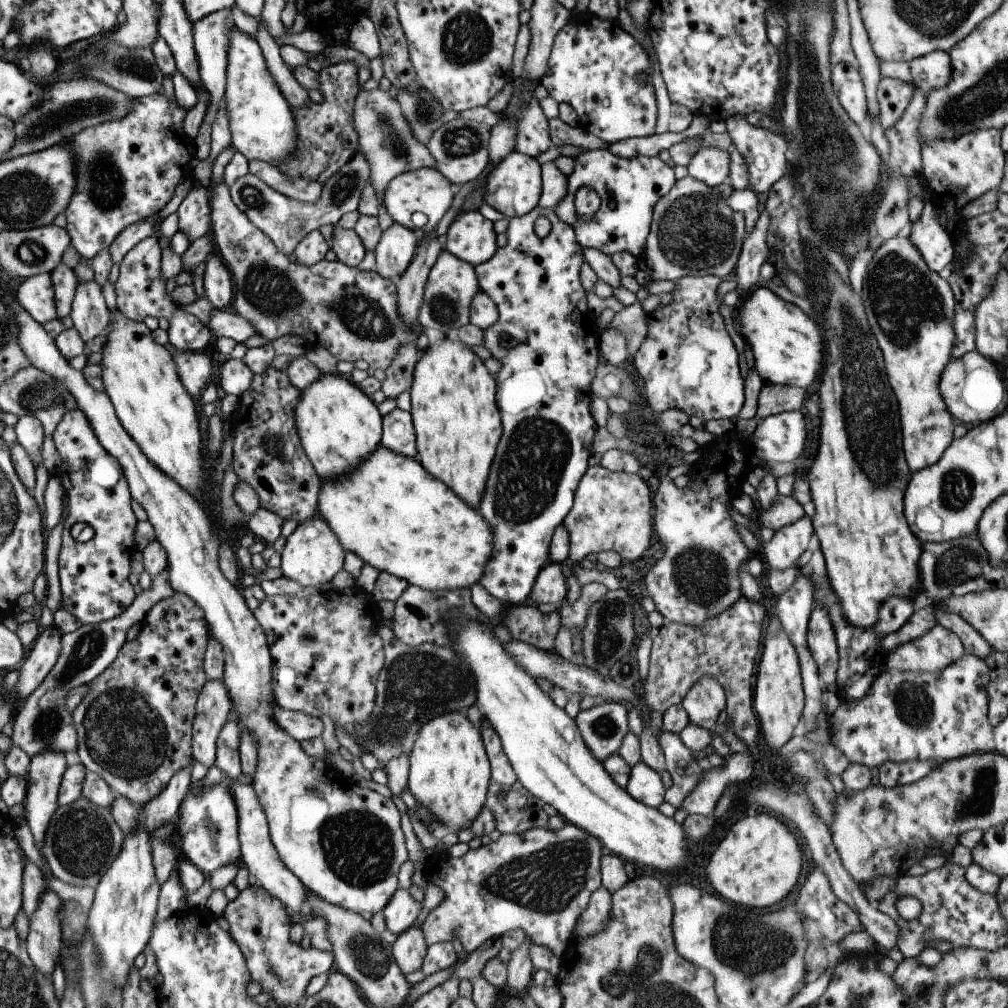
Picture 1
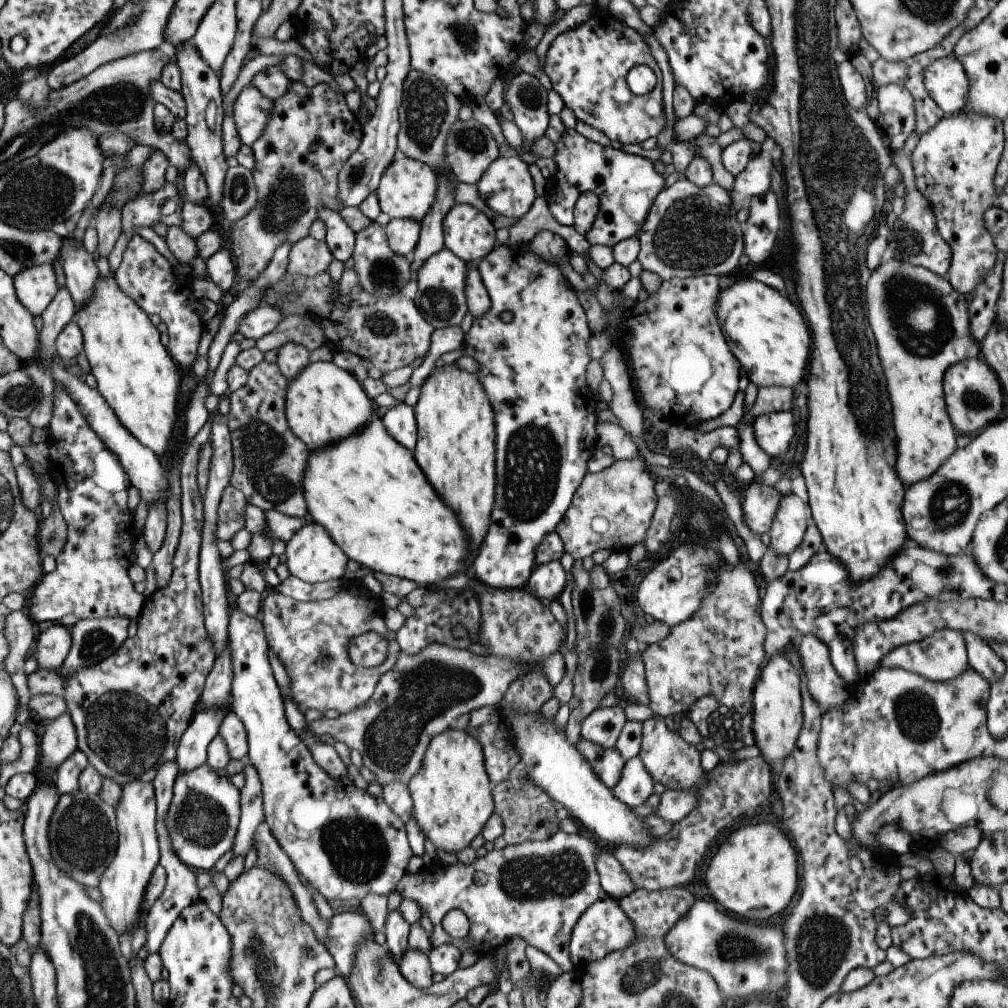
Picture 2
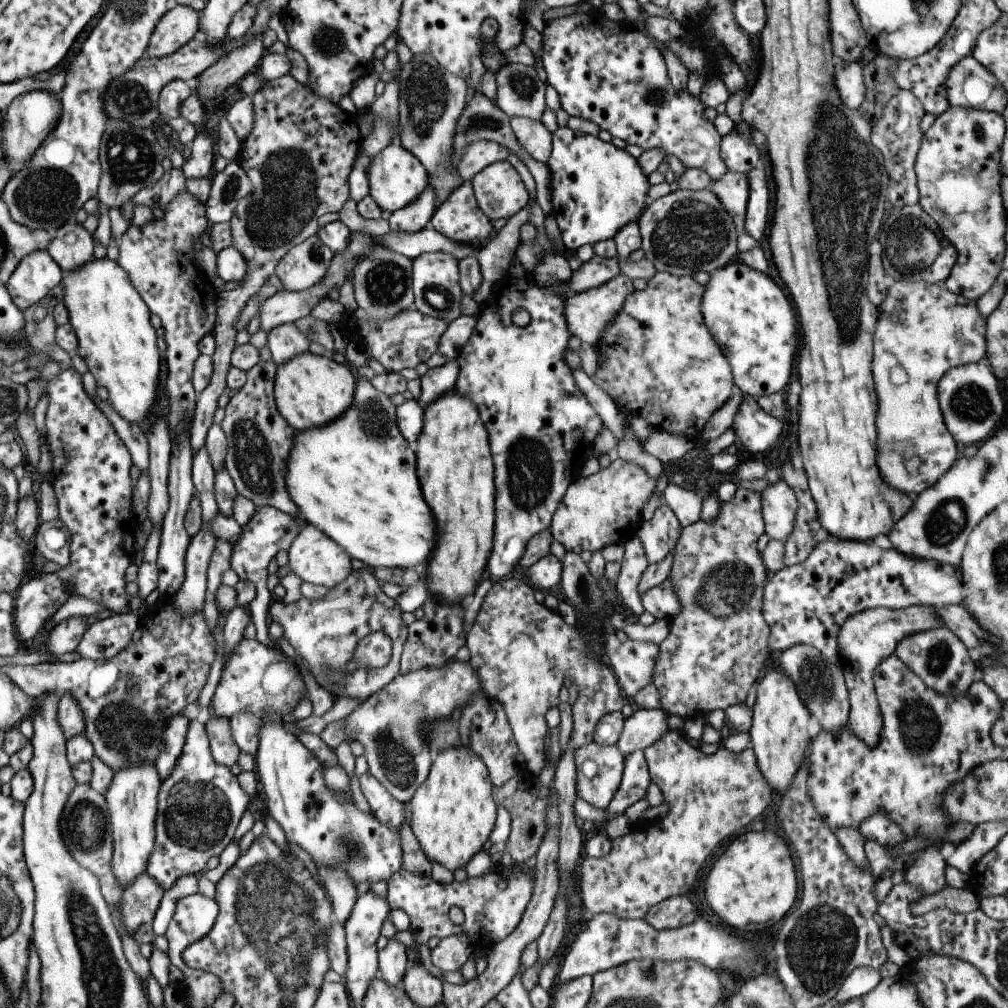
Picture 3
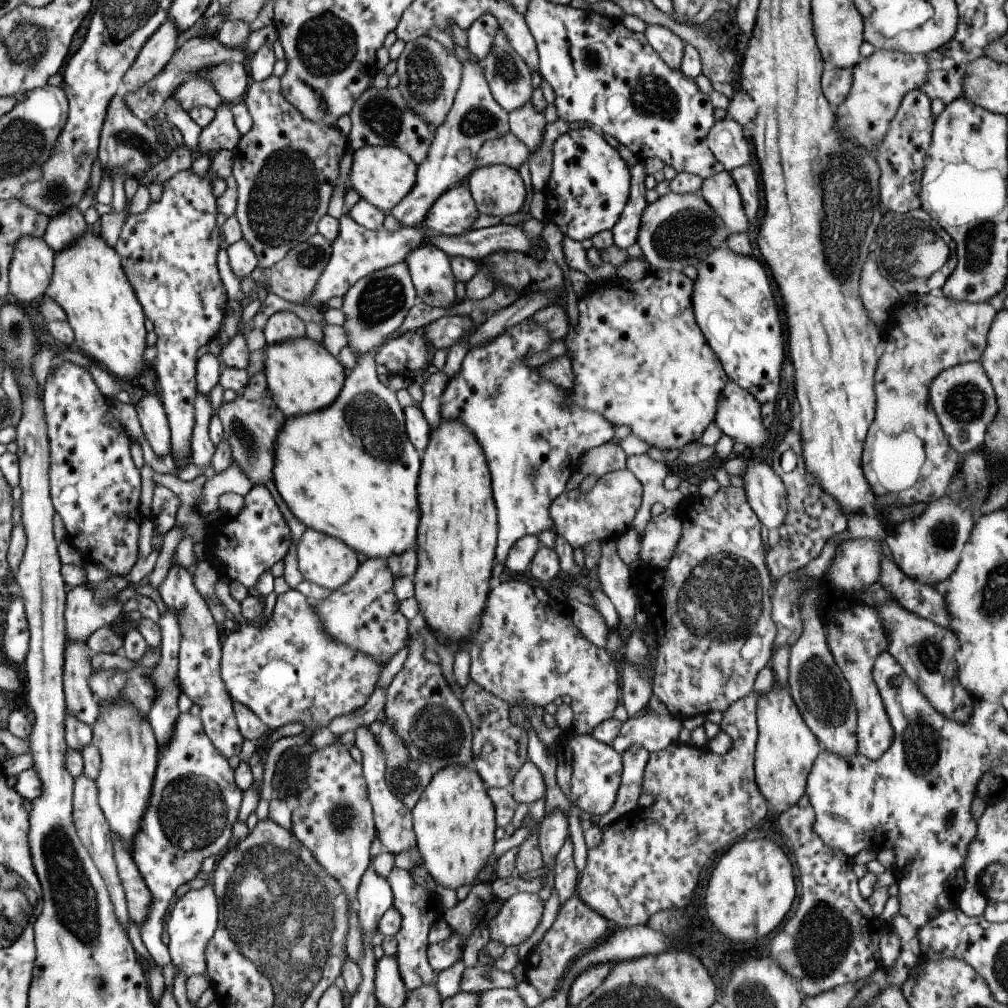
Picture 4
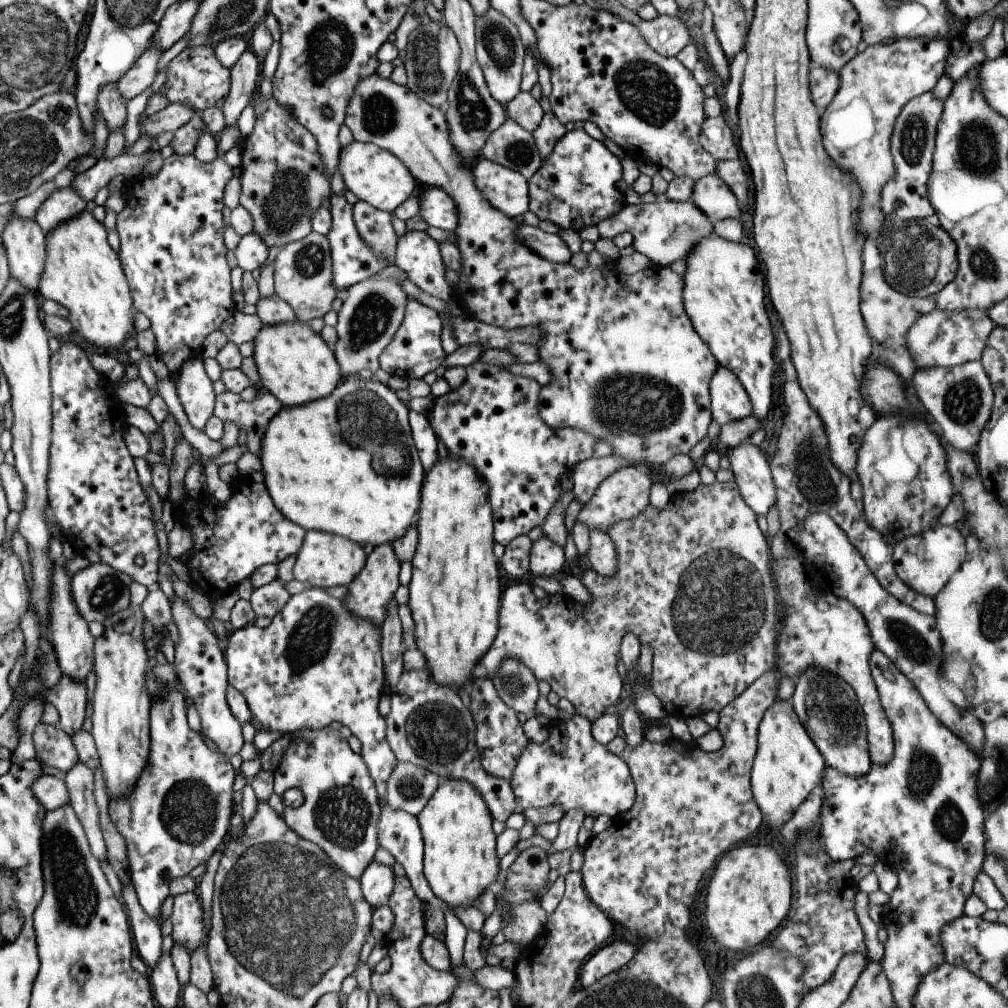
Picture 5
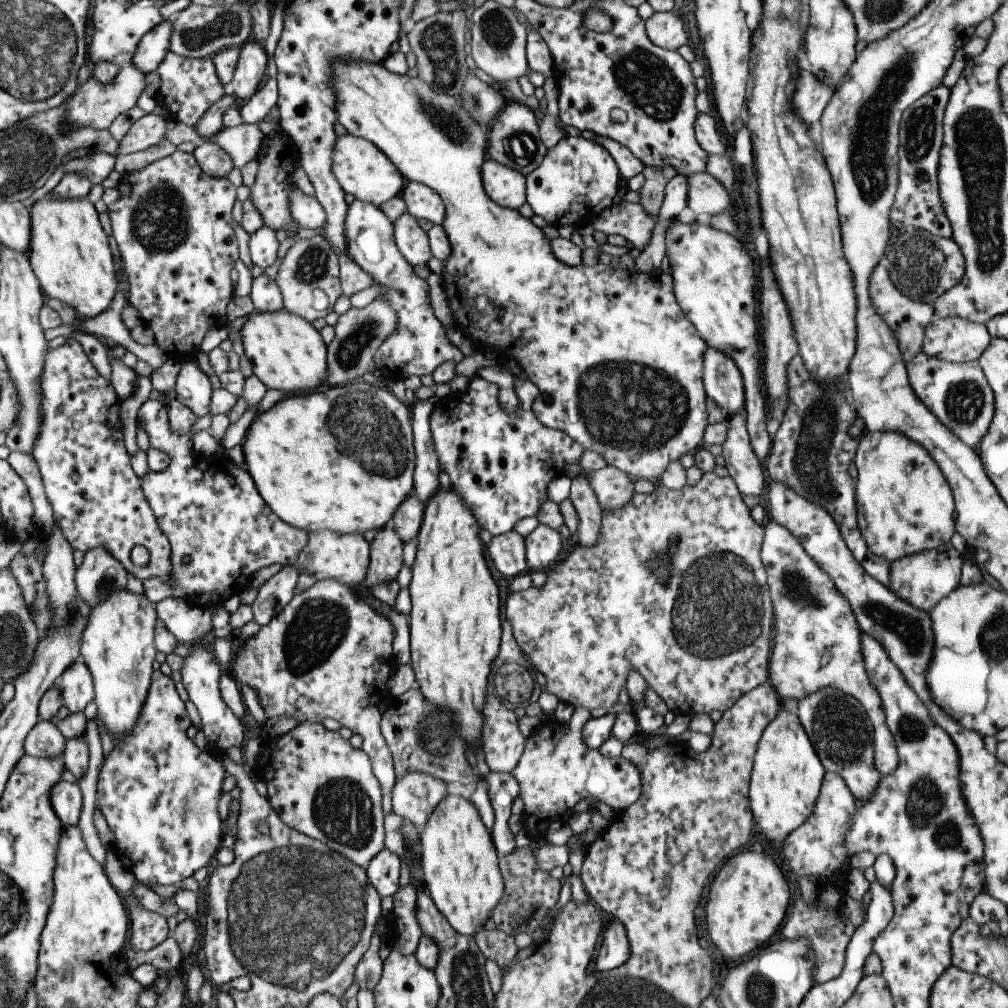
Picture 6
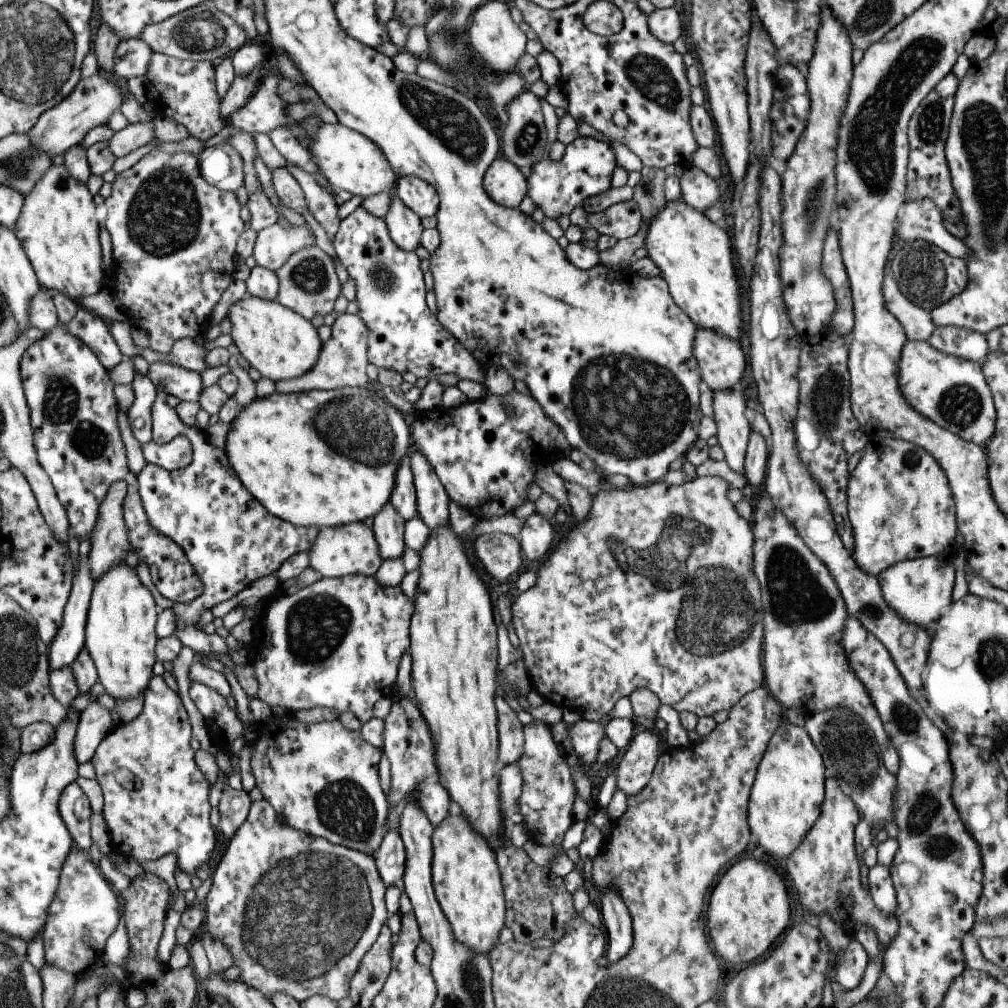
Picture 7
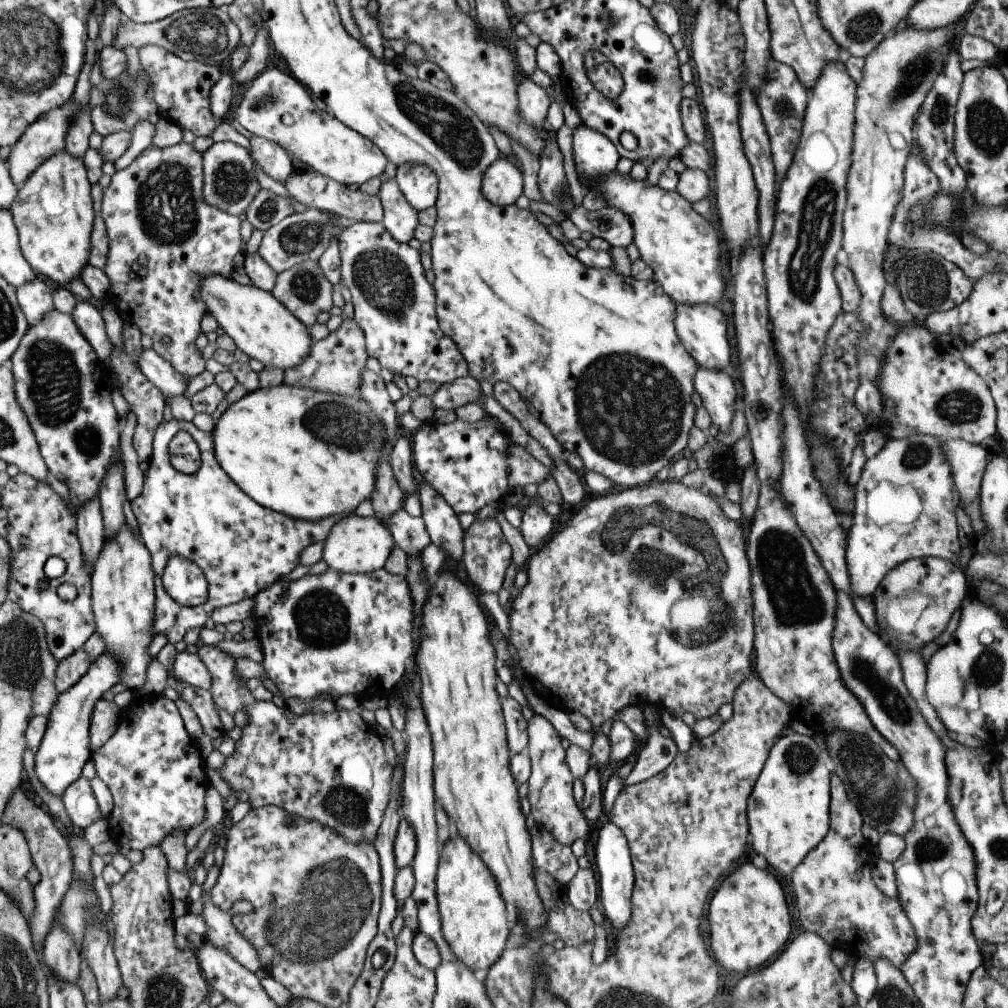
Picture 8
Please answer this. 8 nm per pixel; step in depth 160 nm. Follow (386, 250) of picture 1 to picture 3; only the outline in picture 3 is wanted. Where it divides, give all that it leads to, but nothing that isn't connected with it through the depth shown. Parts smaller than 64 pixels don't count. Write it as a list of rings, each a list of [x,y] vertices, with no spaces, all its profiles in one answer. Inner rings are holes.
[[[427,185],[427,188],[419,194],[417,200],[413,200],[407,207],[395,210],[387,219],[389,231],[401,232],[401,234],[413,234],[417,230],[423,230],[431,219],[435,209],[435,192]]]

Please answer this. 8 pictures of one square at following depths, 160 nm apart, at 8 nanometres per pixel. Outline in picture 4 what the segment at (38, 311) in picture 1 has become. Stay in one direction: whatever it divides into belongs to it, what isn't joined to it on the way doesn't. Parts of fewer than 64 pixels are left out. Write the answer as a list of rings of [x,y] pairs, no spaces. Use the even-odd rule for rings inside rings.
[[[23,236],[15,242],[8,266],[8,292],[19,305],[39,300],[53,274],[54,252],[42,238]]]

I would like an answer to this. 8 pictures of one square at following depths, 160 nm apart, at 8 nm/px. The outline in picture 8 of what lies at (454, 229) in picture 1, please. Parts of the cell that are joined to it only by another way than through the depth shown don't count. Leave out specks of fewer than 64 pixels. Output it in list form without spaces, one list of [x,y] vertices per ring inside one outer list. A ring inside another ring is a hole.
[[[403,163],[394,174],[399,190],[416,212],[433,207],[438,193],[436,174],[425,165]]]

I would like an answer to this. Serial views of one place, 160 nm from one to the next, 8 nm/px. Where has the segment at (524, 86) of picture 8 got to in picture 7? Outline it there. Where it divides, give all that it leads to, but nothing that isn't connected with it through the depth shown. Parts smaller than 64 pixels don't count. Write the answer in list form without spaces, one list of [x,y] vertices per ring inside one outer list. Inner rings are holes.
[[[527,89],[521,90],[505,107],[507,123],[499,138],[499,156],[509,160],[526,178],[532,166],[537,162],[548,159],[548,145],[539,98]]]

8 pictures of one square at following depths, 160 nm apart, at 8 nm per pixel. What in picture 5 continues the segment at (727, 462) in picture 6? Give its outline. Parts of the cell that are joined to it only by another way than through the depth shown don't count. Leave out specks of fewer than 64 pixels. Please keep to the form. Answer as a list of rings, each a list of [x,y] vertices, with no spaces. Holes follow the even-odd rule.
[[[745,440],[725,454],[741,498],[755,514],[765,516],[767,509],[775,505],[776,494],[769,465],[759,447]]]

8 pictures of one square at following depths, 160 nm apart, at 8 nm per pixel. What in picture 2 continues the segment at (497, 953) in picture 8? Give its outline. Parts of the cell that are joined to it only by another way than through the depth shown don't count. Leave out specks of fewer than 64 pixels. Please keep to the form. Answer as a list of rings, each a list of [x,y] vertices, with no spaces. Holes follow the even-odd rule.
[[[451,726],[429,741],[420,769],[406,786],[412,802],[412,818],[436,850],[458,853],[469,847],[469,842],[494,813],[491,785],[484,769],[482,746],[464,730]]]

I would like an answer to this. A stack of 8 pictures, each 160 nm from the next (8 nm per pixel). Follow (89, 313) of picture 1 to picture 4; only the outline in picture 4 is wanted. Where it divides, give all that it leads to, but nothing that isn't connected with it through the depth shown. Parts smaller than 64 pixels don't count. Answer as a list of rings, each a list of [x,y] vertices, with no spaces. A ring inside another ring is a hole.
[[[77,207],[69,208],[67,212],[61,212],[59,216],[48,220],[42,239],[53,252],[61,252],[63,248],[77,242],[77,238],[83,236],[85,230],[87,226],[82,212]]]

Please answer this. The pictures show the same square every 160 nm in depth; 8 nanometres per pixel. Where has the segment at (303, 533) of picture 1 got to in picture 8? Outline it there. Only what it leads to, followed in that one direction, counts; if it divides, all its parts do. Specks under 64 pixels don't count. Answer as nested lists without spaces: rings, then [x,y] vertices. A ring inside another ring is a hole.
[[[355,514],[338,520],[322,542],[322,558],[327,567],[340,573],[370,573],[384,568],[389,551],[395,546],[389,529],[375,516]]]

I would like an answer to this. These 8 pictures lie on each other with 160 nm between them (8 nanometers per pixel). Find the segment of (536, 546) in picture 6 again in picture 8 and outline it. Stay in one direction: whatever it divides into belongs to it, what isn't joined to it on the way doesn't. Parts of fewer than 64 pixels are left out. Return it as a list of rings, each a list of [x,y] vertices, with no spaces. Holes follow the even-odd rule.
[[[535,502],[521,505],[521,523],[519,532],[527,546],[537,546],[547,540],[553,528],[551,516]]]

